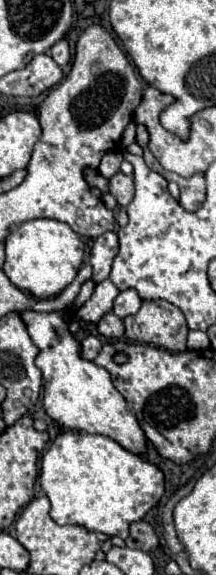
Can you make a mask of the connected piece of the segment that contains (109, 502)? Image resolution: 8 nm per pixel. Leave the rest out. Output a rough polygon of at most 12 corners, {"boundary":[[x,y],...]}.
{"boundary":[[104,435],[42,457],[58,525],[128,537],[164,475]]}

